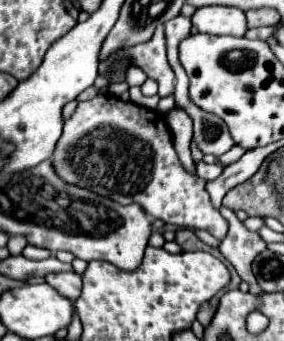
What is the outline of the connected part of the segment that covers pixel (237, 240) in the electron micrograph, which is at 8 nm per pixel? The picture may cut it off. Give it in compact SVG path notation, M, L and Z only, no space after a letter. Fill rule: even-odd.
M220 207L222 217L230 223L230 231L226 235L226 239L220 243L220 253L234 265L236 273L240 275L242 281L246 281L250 285L250 293L252 295L264 295L264 291L260 289L260 285L256 283L256 277L252 273L252 261L254 257L266 249L266 243L252 231L248 231L242 221L238 221L238 217L234 215L234 211Z

